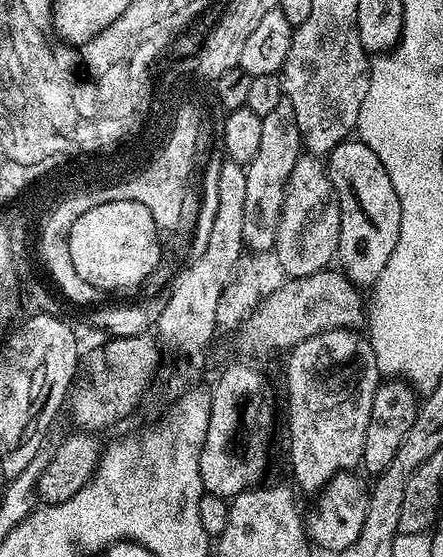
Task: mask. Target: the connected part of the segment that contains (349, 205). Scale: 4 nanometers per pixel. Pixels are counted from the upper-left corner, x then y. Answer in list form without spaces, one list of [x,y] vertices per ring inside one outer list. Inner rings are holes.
[[[338,143],[330,150],[325,164],[338,197],[338,212],[342,215],[337,262],[342,262],[341,270],[355,287],[373,288],[400,237],[400,197],[396,197],[396,189],[392,189],[392,181],[384,165],[380,165],[380,157],[372,153],[367,143]]]

